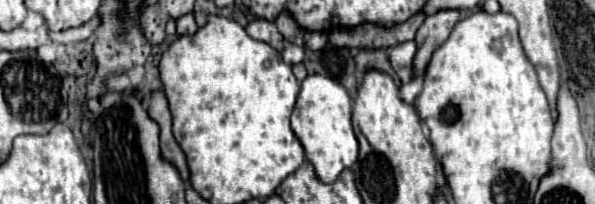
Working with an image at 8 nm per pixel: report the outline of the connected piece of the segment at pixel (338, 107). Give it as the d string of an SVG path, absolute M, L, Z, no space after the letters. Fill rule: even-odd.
M312 74L302 82L290 126L300 144L304 146L308 162L314 166L316 176L330 184L334 182L344 168L350 168L358 158L358 140L352 130L352 102L348 92L340 82L328 76Z

